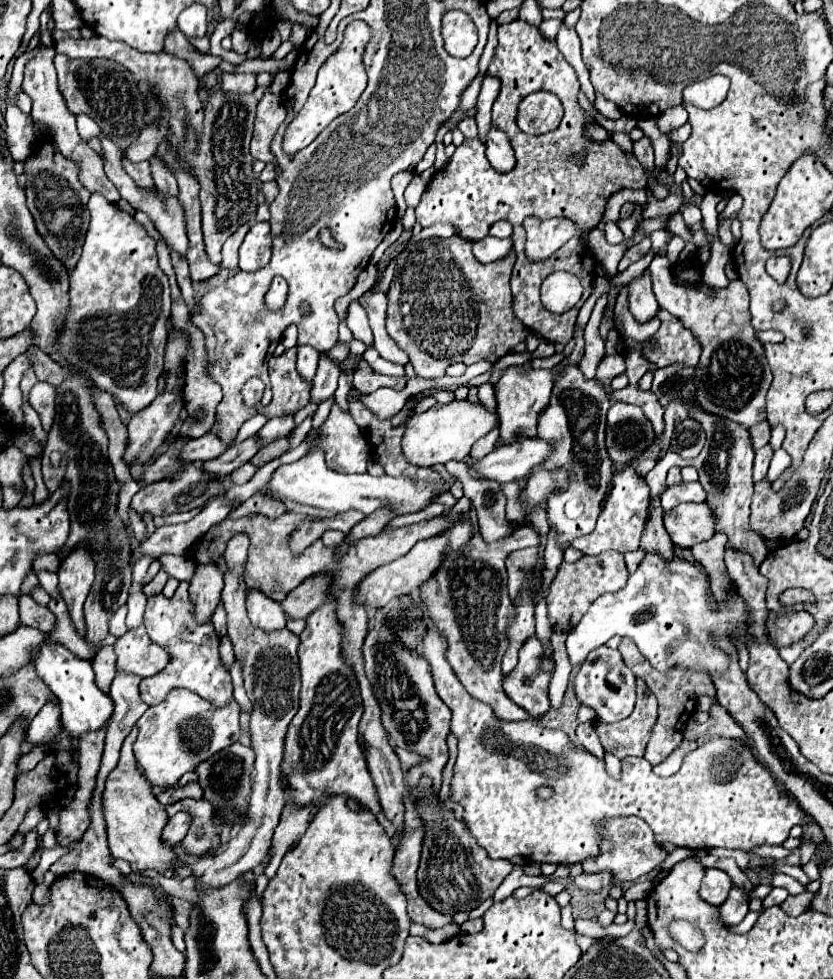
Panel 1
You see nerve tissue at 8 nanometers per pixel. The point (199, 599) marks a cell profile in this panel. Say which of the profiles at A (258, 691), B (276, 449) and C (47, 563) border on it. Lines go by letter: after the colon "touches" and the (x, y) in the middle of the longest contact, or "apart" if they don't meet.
A: touches (222, 587)
B: apart
C: apart

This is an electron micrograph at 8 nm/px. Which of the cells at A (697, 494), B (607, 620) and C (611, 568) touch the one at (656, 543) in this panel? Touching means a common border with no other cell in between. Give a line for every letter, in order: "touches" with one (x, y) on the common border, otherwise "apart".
A: touches (660, 505)
B: touches (659, 554)
C: apart

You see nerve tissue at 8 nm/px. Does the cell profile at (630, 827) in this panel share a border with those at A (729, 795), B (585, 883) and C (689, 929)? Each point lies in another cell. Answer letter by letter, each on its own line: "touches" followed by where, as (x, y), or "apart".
A: touches (622, 817)
B: touches (601, 871)
C: apart

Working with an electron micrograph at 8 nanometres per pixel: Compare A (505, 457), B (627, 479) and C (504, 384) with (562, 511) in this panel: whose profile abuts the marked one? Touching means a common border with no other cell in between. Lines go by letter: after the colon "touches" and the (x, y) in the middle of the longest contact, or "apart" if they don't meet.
A: touches (547, 441)
B: touches (598, 513)
C: touches (547, 404)

